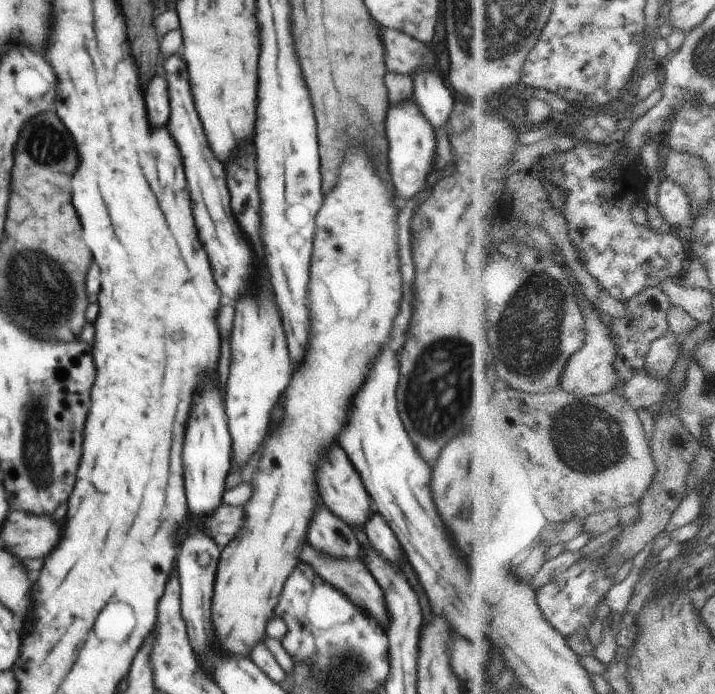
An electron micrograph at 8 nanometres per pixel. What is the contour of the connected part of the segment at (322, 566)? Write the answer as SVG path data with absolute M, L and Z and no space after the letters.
M310 544L302 546L302 554L300 554L300 562L312 566L312 570L326 580L330 586L341 590L356 606L359 606L366 614L372 615L382 626L386 626L388 620L388 612L384 606L384 594L380 590L380 586L376 584L376 580L372 578L372 573L362 564L360 558L356 560L340 560L340 558L332 558L326 554L320 554L318 550L314 550Z

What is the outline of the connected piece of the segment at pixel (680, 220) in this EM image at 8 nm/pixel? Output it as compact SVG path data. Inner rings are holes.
M666 179L660 184L656 207L665 217L668 227L678 228L689 223L693 206L688 193L679 184Z

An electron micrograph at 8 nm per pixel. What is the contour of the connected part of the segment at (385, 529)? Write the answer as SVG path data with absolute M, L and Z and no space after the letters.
M372 514L368 522L364 524L364 532L370 540L370 544L390 562L398 562L402 548L394 532L390 532L390 526L386 526L386 520L382 520L380 514Z

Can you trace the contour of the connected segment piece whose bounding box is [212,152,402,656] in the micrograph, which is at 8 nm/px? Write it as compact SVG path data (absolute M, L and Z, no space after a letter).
M362 152L350 154L340 170L340 178L332 194L324 198L324 204L316 216L314 254L310 266L310 314L312 314L312 338L306 350L304 364L294 370L294 378L286 388L284 422L270 436L266 452L260 460L260 470L254 474L254 496L246 504L246 524L238 532L220 556L214 596L212 596L212 626L215 646L224 654L248 656L252 648L264 638L266 622L274 614L278 596L290 572L298 564L300 544L304 544L308 520L314 512L314 472L324 446L332 442L348 418L348 406L352 394L364 382L368 366L374 362L382 346L390 338L392 320L398 312L402 298L400 266L398 266L398 240L396 240L396 206L392 204L386 184L380 180L370 160Z

